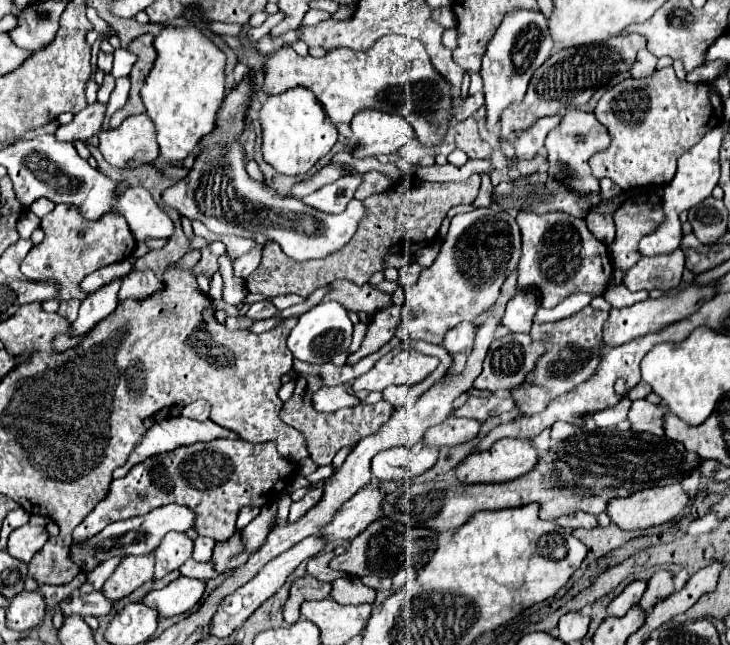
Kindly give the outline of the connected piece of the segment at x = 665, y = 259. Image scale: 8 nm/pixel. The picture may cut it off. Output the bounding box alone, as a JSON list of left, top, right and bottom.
[623,249,685,291]

